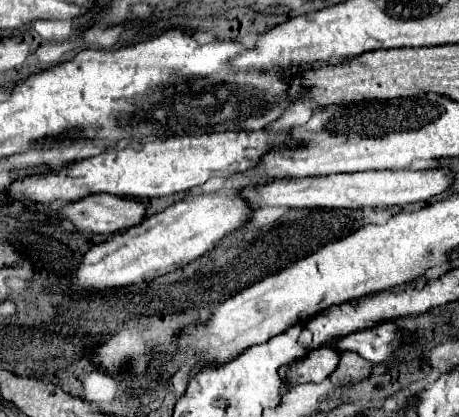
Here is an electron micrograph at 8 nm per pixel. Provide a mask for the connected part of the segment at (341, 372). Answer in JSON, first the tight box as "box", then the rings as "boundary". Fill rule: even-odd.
{"box":[330,352,374,386],"boundary":[[[342,352],[340,354],[340,364],[338,368],[332,372],[330,382],[334,386],[348,386],[348,384],[358,384],[364,378],[368,378],[372,374],[374,364],[366,362],[364,358],[360,358],[358,354],[352,352]]]}

